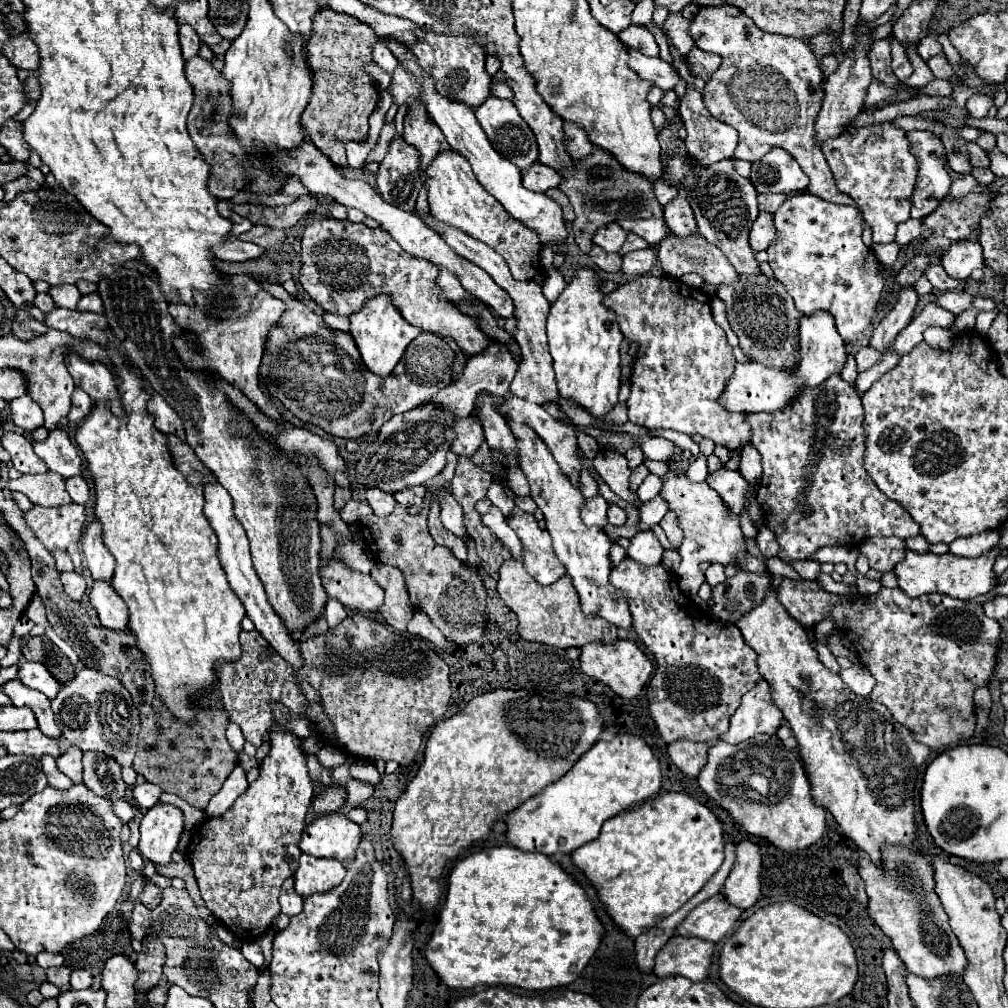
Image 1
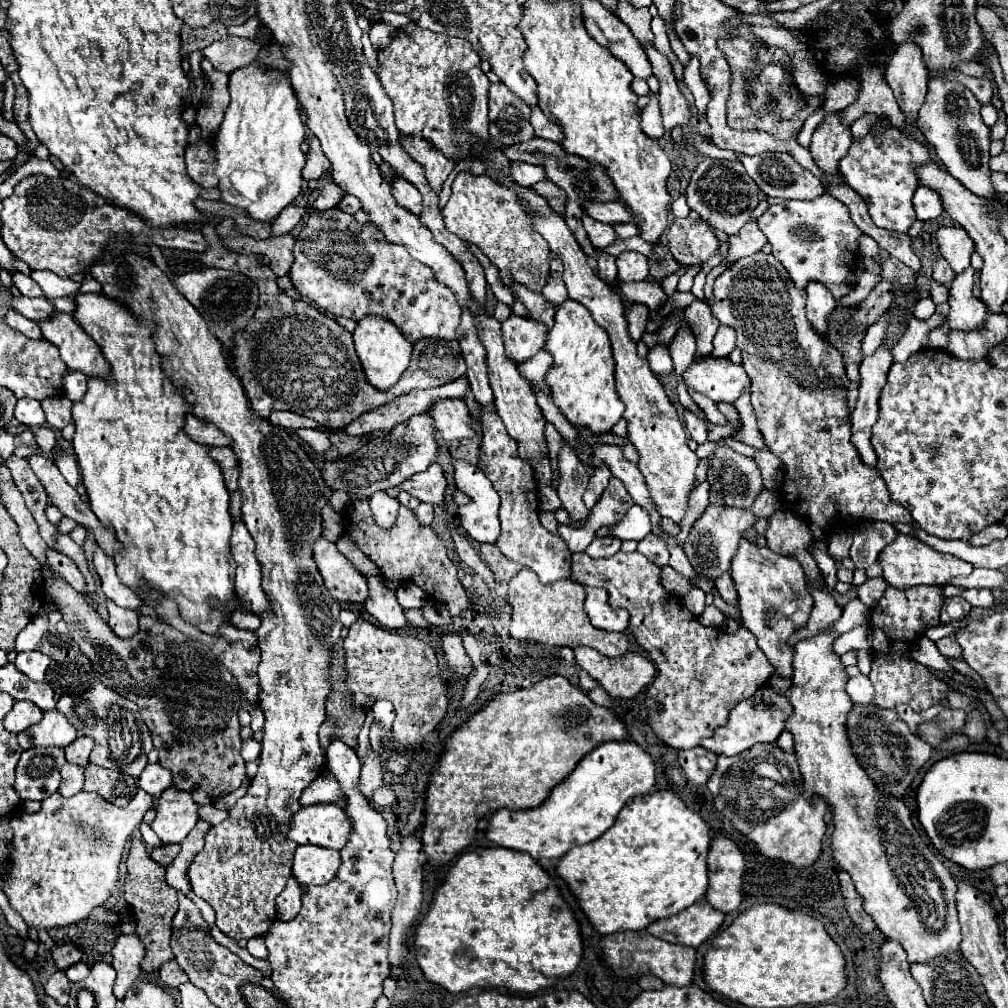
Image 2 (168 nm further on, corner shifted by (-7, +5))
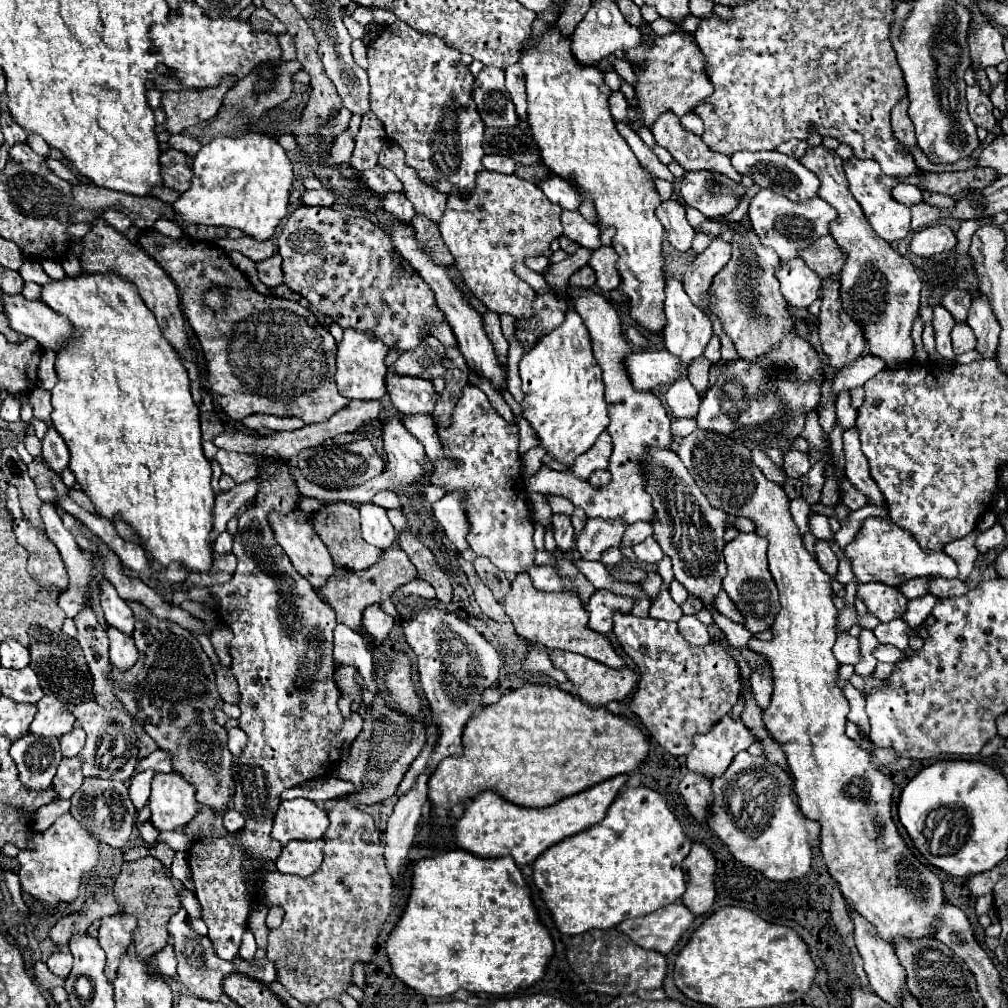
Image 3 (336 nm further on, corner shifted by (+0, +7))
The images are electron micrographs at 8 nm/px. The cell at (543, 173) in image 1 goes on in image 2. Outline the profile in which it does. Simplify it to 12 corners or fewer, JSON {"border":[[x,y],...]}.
{"border":[[513,161],[509,177],[521,187],[545,179],[541,167]]}

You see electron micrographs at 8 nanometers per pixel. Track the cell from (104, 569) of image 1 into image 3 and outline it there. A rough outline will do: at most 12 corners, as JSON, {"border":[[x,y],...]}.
{"border":[[108,579],[100,581],[100,603],[108,625],[134,631],[132,609]]}

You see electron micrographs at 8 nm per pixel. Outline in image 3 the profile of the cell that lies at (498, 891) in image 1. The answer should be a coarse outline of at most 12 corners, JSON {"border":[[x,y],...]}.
{"border":[[512,857],[422,859],[386,941],[422,995],[518,995],[554,955]]}

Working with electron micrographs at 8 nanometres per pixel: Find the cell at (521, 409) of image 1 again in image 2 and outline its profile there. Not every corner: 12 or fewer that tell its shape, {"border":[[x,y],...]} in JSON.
{"border":[[567,443],[559,451],[557,495],[571,523],[589,515],[589,475]]}

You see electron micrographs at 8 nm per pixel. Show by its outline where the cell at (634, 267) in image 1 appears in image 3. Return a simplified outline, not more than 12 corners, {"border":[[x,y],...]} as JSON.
{"border":[[598,247],[590,267],[604,293],[616,289],[622,277],[616,269],[618,253]]}

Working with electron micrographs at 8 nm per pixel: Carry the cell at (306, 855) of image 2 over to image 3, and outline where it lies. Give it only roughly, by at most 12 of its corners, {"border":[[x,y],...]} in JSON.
{"border":[[290,841],[276,859],[280,873],[310,877],[324,841]]}

